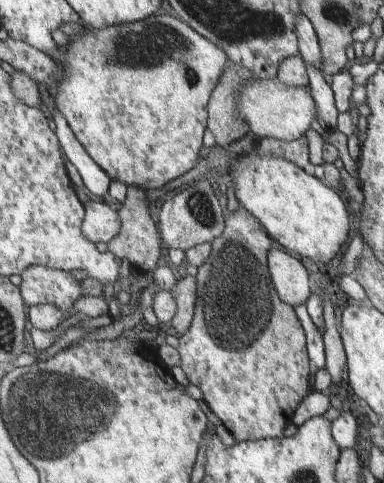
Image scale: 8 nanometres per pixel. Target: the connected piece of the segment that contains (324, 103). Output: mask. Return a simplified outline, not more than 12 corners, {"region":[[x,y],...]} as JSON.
{"region":[[309,63],[321,132],[337,131],[339,110],[324,72]]}

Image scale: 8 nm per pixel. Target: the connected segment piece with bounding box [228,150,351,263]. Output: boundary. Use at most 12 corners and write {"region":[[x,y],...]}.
{"region":[[231,160],[233,192],[293,254],[331,262],[343,197],[294,162]]}

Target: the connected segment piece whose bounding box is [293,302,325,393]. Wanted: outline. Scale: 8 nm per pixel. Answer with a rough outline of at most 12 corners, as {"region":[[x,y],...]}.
{"region":[[295,304],[295,314],[307,338],[311,362],[309,384],[325,365],[322,335],[313,324],[307,304]]}

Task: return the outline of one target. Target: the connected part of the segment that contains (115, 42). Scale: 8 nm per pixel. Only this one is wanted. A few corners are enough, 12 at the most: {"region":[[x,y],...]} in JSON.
{"region":[[179,18],[86,28],[56,106],[112,179],[197,166],[228,52]]}

